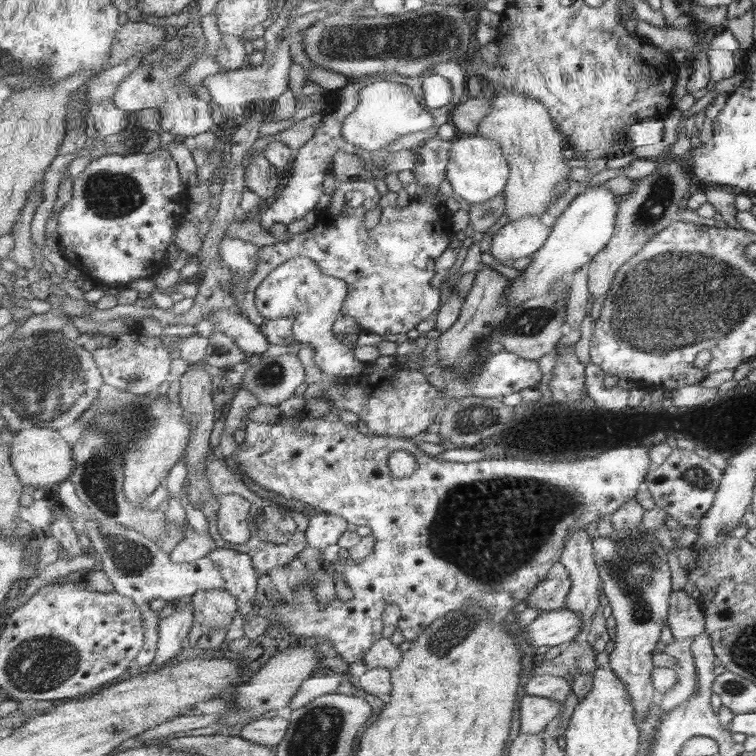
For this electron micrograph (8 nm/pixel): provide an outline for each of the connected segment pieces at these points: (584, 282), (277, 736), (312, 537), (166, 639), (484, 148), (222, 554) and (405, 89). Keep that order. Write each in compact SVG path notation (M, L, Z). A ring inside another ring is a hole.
M585 266L570 277L571 292L567 302L567 328L579 330L581 322L585 320L589 307L589 272L590 267Z
M278 716L259 718L247 723L241 729L239 736L259 745L278 747L286 738L289 727L290 719L285 720Z
M316 512L309 517L306 537L309 546L318 548L323 553L327 546L338 544L347 530L349 522L345 518Z
M191 598L180 599L173 609L171 615L159 622L158 655L154 662L147 666L147 672L167 666L164 662L169 662L183 650L183 638L187 638L191 628L196 624L193 614L195 607Z
M457 133L451 145L451 160L446 172L455 194L471 205L486 203L505 192L510 175L511 167L501 144L479 134Z
M217 547L208 554L221 570L227 580L225 590L237 598L239 612L243 616L249 612L255 613L255 594L257 594L257 578L260 573L254 566L251 555L237 550Z
M385 79L385 82L377 81L361 89L357 110L344 120L342 133L349 143L365 151L377 151L389 147L401 136L429 130L433 125L437 125L434 114L419 102L411 86Z

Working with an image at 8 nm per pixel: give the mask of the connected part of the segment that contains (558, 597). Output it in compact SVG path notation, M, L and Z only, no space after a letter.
M559 561L551 567L550 574L538 584L523 606L537 608L540 612L563 609L571 587L570 572Z

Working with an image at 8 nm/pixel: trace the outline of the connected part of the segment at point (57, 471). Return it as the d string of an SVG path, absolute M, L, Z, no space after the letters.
M28 424L11 438L11 461L19 478L37 489L47 489L53 484L61 484L74 474L76 461L74 448L59 434L59 431L46 427Z

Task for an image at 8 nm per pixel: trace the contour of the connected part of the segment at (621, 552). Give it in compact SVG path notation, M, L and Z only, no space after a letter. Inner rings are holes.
M640 527L619 531L614 529L609 537L593 539L593 547L595 547L595 560L599 565L602 578L602 590L608 597L612 608L611 615L616 620L616 625L611 632L615 645L610 653L609 666L623 679L623 683L627 683L627 691L631 693L635 703L635 720L640 725L640 730L643 730L647 715L649 713L653 715L651 707L659 703L659 695L651 676L656 668L653 652L663 636L663 628L669 616L669 598L674 590L671 565L669 565L669 547L665 547L653 534L644 533Z

